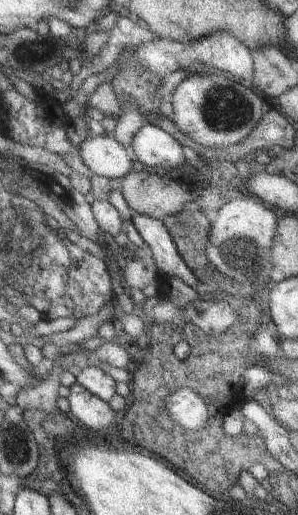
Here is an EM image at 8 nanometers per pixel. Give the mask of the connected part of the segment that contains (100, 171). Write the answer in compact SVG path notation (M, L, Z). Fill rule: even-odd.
M92 134L79 147L81 160L94 175L122 178L133 170L126 148L108 135Z

